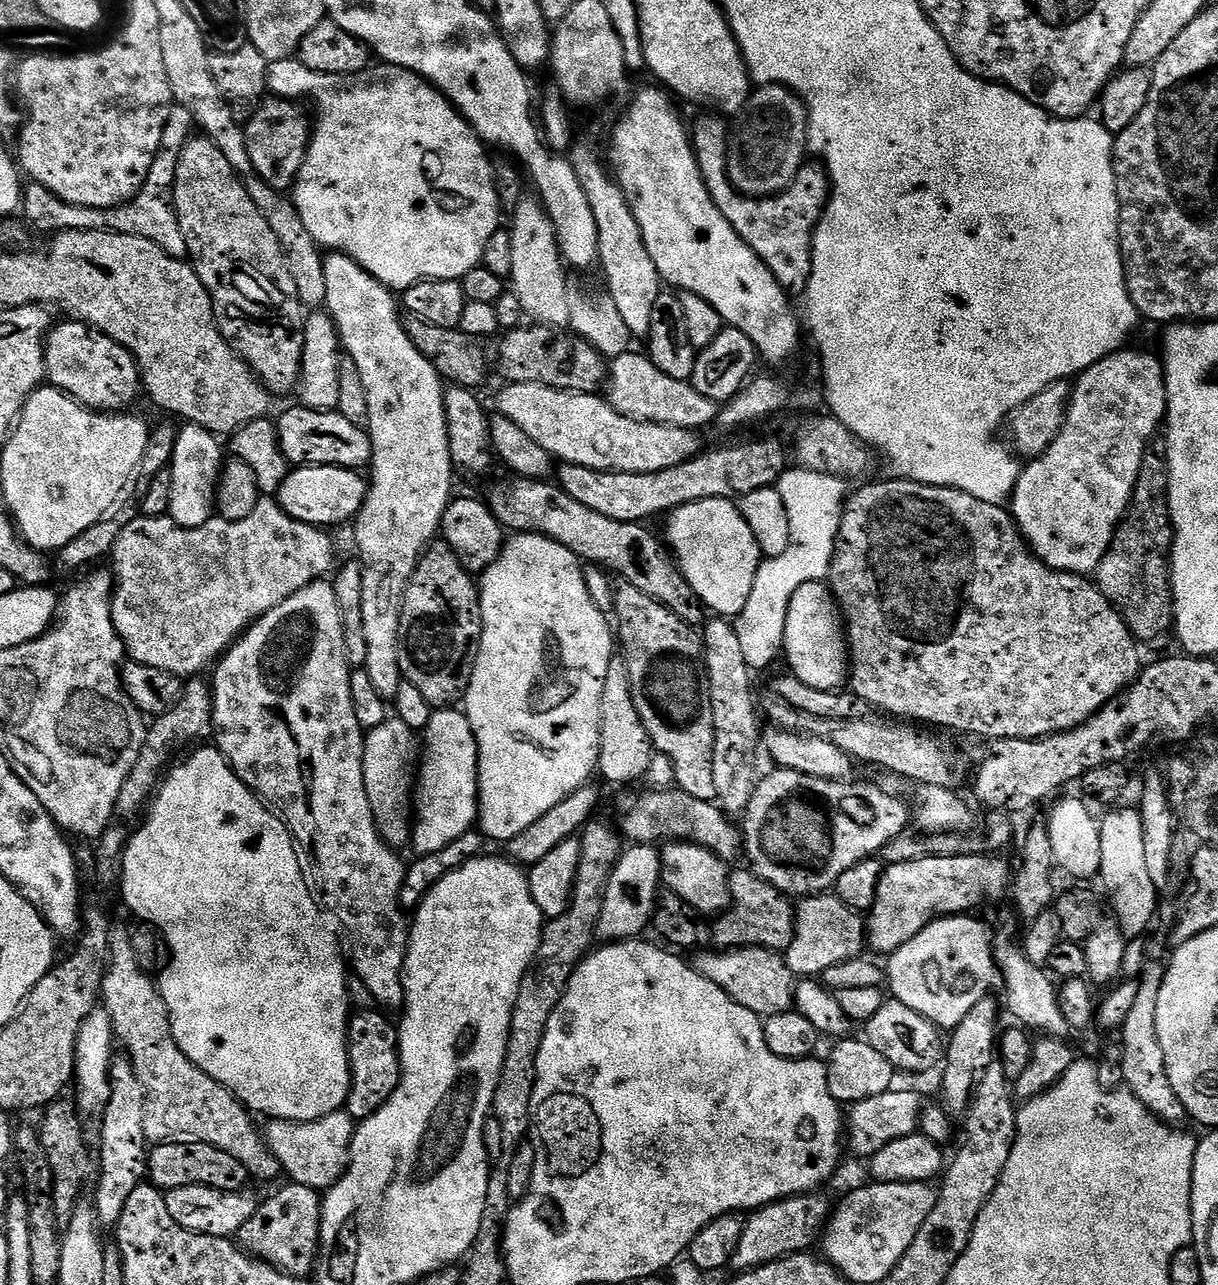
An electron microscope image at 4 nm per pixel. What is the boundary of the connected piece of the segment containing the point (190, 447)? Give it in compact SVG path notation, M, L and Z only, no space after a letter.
M185 423L183 427L184 429L179 429L172 451L172 493L168 510L174 522L178 522L184 528L197 528L214 516L216 486L220 482L222 467L221 441L205 428L199 428L197 424Z

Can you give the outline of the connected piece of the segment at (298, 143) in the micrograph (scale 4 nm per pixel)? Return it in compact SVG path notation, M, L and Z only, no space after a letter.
M269 95L260 101L255 112L244 124L246 134L246 144L250 150L250 160L255 175L265 180L276 192L287 193L296 183L296 175L300 172L300 167L304 164L304 159L308 156L308 145L312 142L313 125L310 123L310 116L300 109L301 105L295 100L285 100L283 96Z

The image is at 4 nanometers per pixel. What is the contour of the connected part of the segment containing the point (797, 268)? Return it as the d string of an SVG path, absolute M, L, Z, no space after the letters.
M704 115L708 116L702 117L696 125L691 125L690 135L700 173L713 202L718 210L722 210L726 222L730 222L730 226L734 226L736 233L750 246L750 250L754 250L754 254L762 258L762 262L766 262L785 292L807 293L812 273L812 239L824 209L828 206L830 195L827 171L819 163L808 162L790 187L777 196L744 196L737 192L728 176L729 125L727 128L720 121L723 119L719 115Z

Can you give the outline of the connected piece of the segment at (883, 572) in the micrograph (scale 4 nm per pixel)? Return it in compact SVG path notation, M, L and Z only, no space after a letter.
M903 478L891 479L868 484L849 495L834 546L830 573L830 587L836 595L836 603L840 605L846 625L850 688L869 706L881 708L884 711L881 713L904 722L919 722L924 726L937 724L940 728L969 732L972 736L989 736L995 742L1042 740L1045 736L1068 732L1079 724L1085 724L1094 713L1102 710L1135 682L1142 671L1142 648L1132 636L1123 615L1088 576L1059 572L1043 564L1021 536L1007 507L982 502L982 498L974 498L974 494L966 494L957 488L939 488Z

